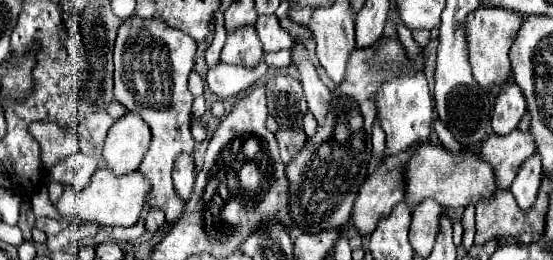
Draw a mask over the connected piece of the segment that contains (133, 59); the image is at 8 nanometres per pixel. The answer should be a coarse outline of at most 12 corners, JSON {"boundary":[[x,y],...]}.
{"boundary":[[160,18],[124,20],[114,100],[150,126],[138,172],[176,222],[170,178],[190,134],[196,42]]}

